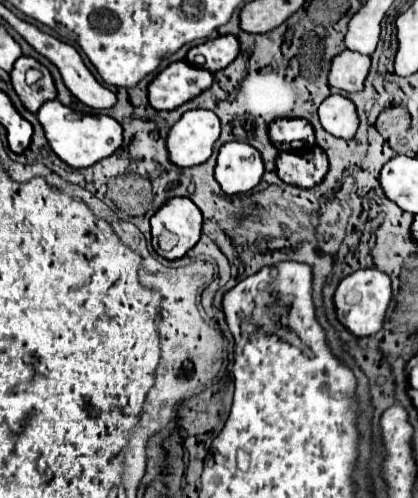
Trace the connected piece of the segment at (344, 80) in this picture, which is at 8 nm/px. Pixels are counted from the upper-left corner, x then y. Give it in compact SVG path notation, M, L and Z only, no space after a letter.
M343 50L339 56L335 56L329 82L331 86L343 92L357 92L363 90L369 70L371 70L371 56Z

